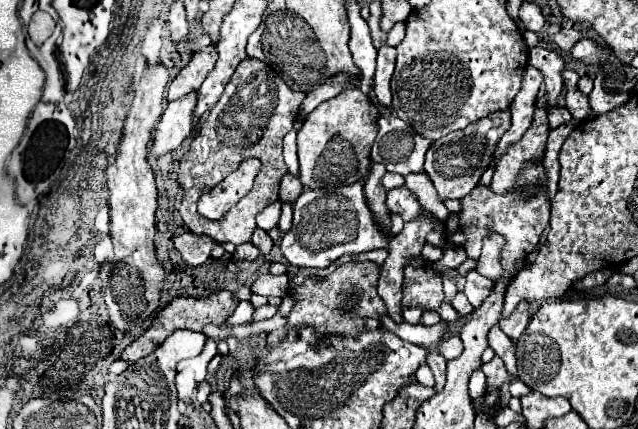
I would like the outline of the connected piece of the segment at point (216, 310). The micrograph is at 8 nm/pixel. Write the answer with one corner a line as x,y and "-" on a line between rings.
219,290
219,292
213,292
209,296
203,296
203,298
175,298
169,306
165,306
157,318
153,320
151,328
147,332
143,332
133,344
129,344
123,352
121,352
121,358
127,360
127,362
135,362
139,358
145,358
147,354
151,354
169,334
173,334
175,330
179,328
187,328
187,330
203,330
203,326
207,324
215,324
215,326
223,326
227,322
227,318
235,312
239,300
233,296
233,292
229,290

